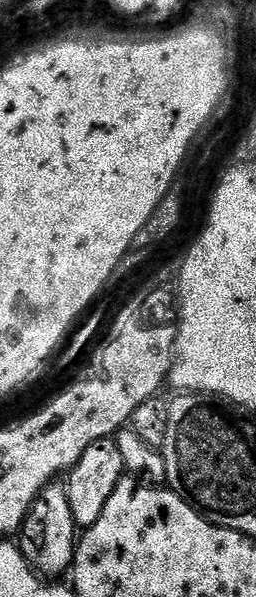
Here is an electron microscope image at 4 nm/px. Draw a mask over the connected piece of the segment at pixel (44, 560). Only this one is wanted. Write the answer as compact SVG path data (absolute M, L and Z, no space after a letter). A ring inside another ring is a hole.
M62 481L52 482L37 496L17 535L17 545L27 563L44 579L62 579L59 577L74 567L77 527L73 520L73 508L69 508L67 488Z

